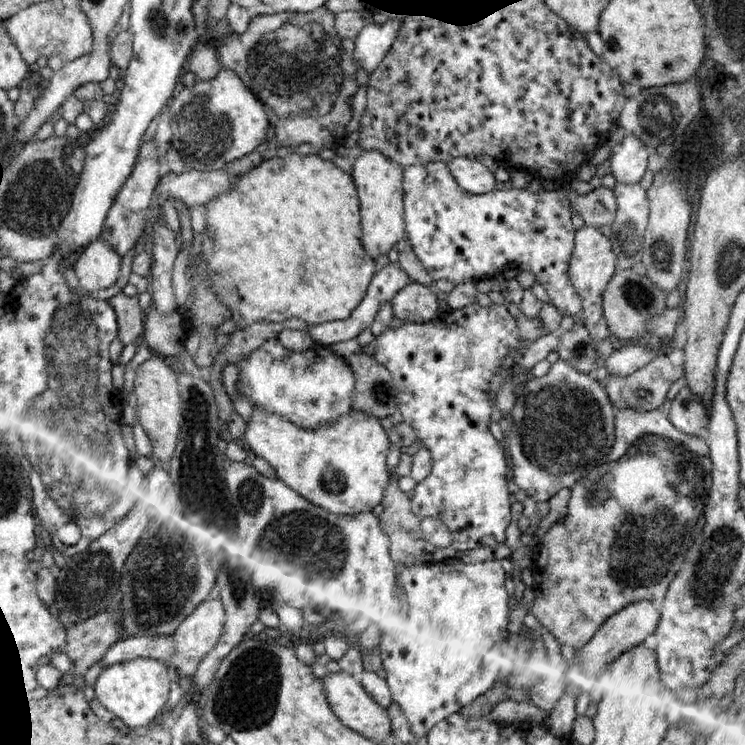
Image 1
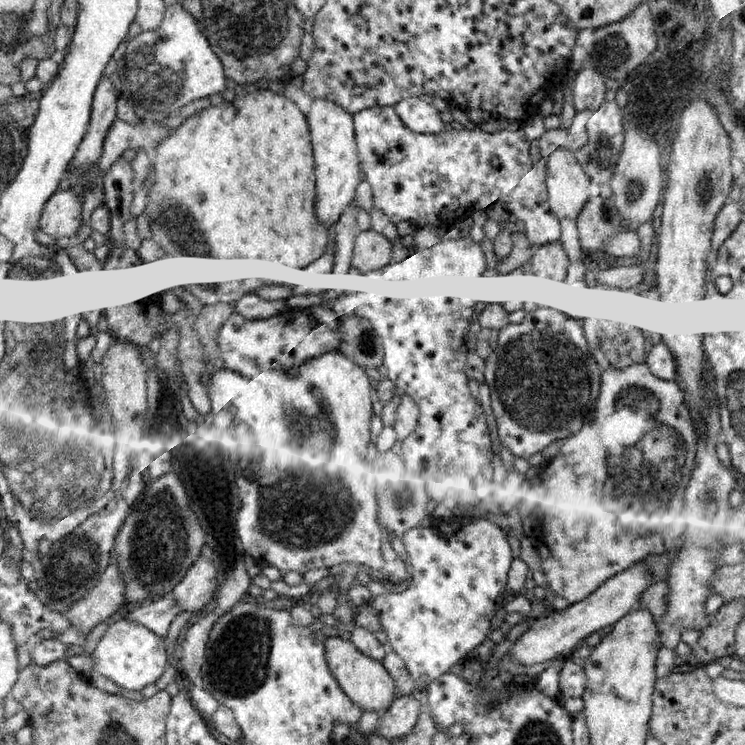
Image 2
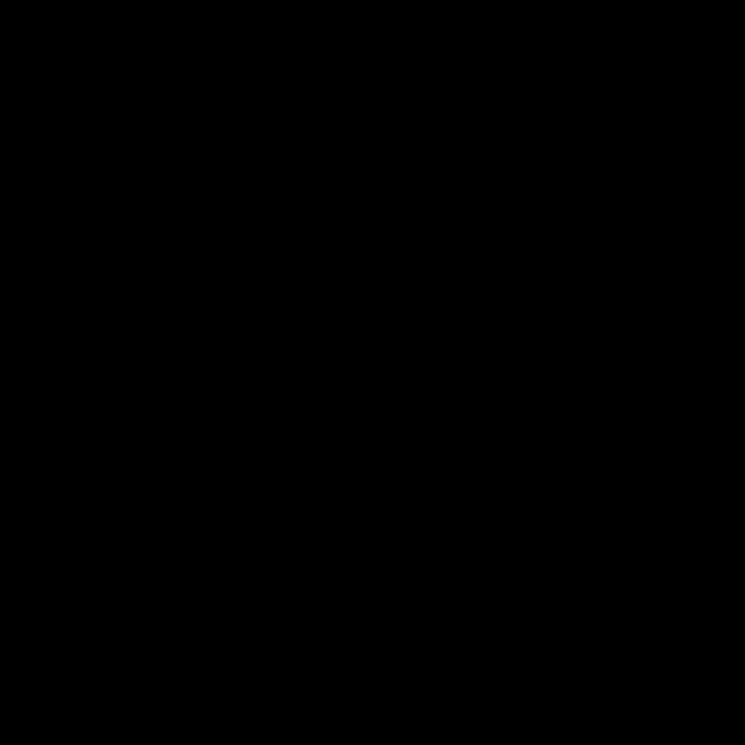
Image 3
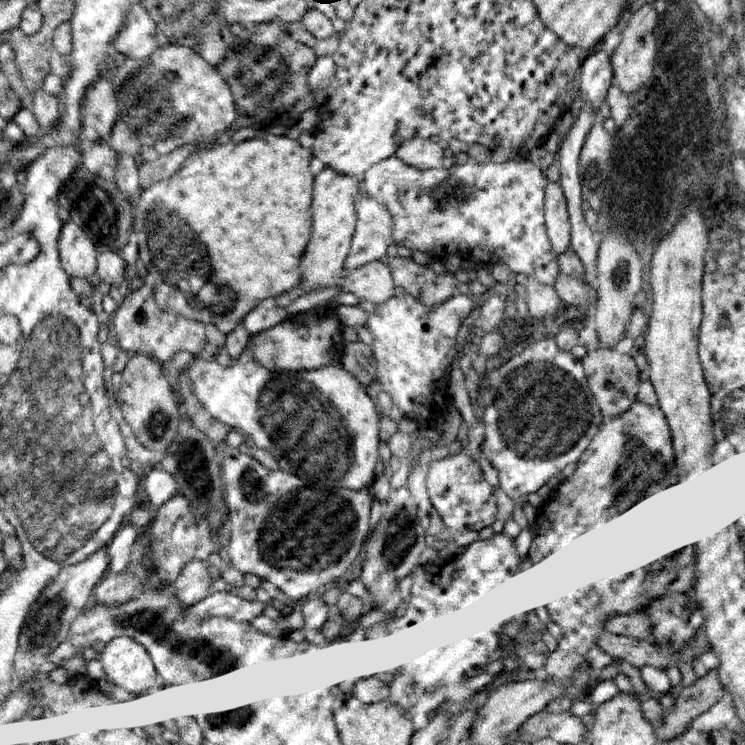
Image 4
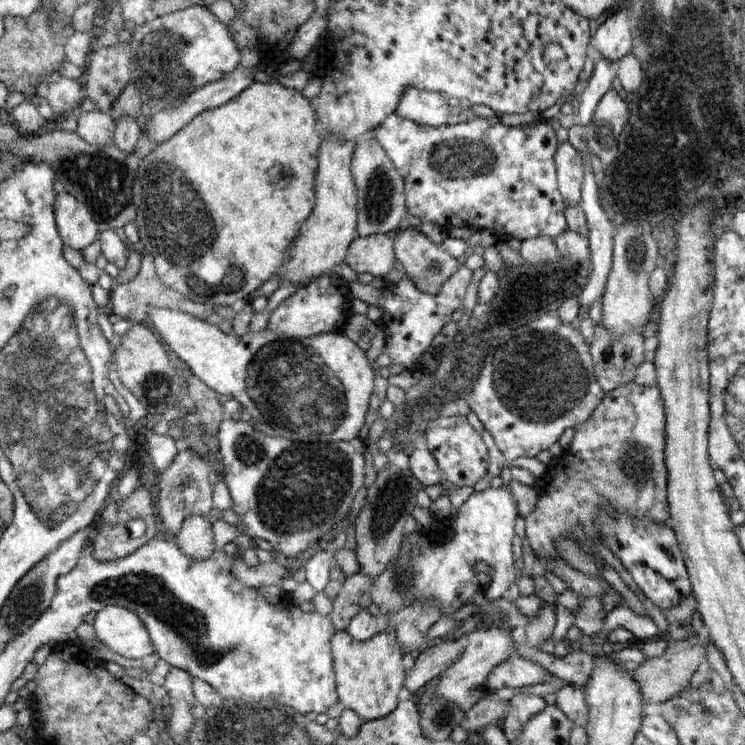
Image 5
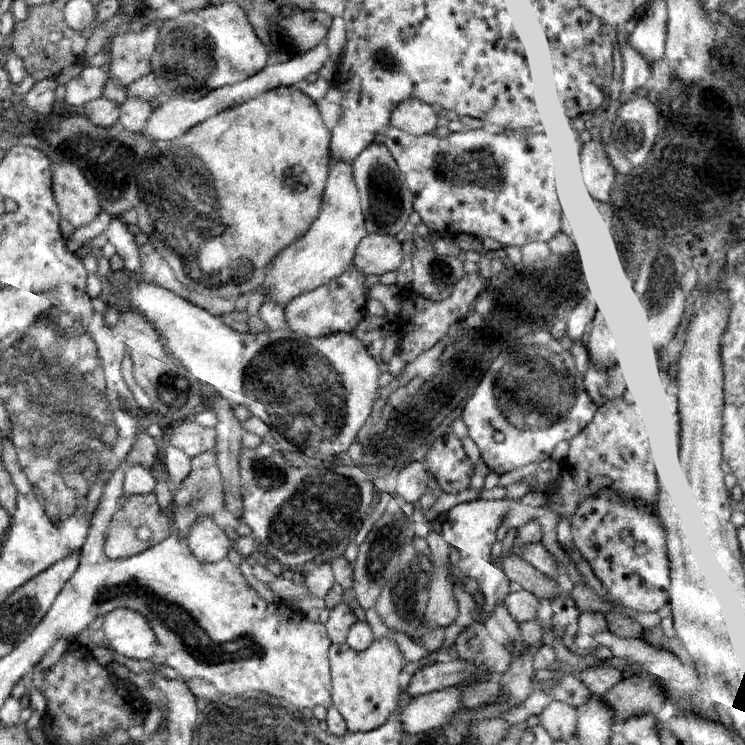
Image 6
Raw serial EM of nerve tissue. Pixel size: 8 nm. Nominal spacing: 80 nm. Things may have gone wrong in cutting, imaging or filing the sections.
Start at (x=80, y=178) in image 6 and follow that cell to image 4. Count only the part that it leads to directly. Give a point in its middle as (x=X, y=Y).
(x=78, y=250)

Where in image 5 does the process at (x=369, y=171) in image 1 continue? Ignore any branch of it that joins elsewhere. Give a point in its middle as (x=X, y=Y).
(x=329, y=235)

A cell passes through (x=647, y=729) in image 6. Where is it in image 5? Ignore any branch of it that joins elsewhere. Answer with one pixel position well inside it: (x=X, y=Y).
(x=654, y=727)

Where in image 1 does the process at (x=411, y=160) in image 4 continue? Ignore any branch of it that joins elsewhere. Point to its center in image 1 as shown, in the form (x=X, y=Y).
(x=473, y=177)

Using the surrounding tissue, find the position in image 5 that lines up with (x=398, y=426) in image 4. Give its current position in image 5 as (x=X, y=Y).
(x=390, y=385)

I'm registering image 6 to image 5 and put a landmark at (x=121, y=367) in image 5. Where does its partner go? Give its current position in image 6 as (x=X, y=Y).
(x=134, y=365)

